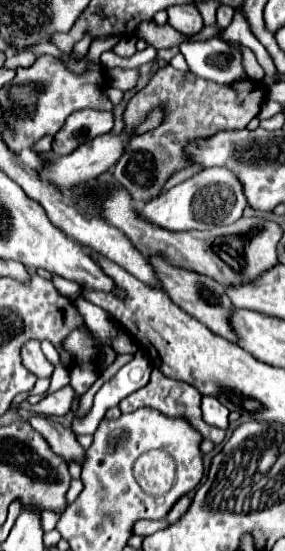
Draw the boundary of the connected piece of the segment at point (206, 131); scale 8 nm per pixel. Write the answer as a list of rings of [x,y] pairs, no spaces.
[[[172,66],[160,68],[150,84],[134,94],[134,98],[128,102],[124,112],[124,124],[136,124],[144,120],[148,110],[156,106],[166,108],[166,120],[160,124],[160,128],[132,138],[128,144],[128,150],[122,154],[120,162],[114,166],[114,178],[132,194],[134,200],[150,202],[160,196],[164,184],[168,178],[190,166],[188,156],[184,154],[186,146],[210,138],[222,130],[242,130],[248,126],[248,122],[258,116],[260,104],[264,102],[266,92],[256,82],[236,82],[232,86],[220,86],[202,78],[196,78],[194,74],[184,74]]]

